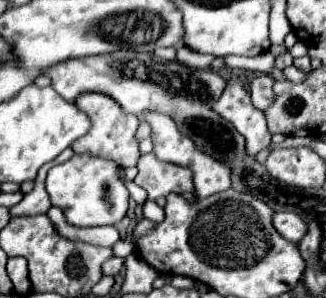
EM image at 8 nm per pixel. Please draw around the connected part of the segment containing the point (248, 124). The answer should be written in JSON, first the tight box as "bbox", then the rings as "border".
{"bbox":[210,77,272,157],"border":[[[232,77],[226,83],[224,93],[220,95],[220,99],[214,101],[214,105],[210,105],[210,109],[216,111],[222,119],[230,121],[234,129],[244,135],[246,153],[250,157],[258,155],[258,151],[270,145],[272,135],[266,127],[266,117],[262,111],[252,107],[250,93],[240,77]]]}

